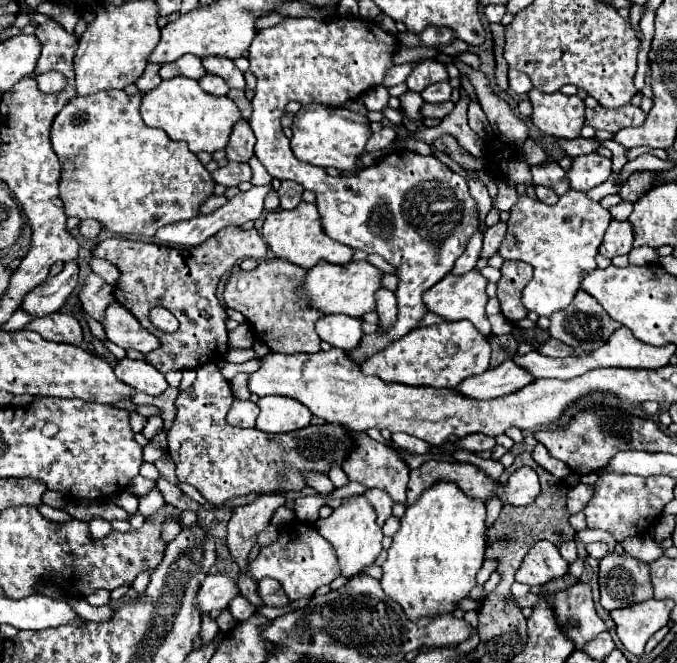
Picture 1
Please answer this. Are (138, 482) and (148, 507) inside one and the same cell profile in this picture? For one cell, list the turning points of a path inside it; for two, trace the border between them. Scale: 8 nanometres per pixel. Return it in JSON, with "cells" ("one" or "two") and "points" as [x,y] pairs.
{"cells":"two","points":[[139,498],[148,495],[148,493],[150,493],[150,491],[152,491],[152,489],[156,486]]}

